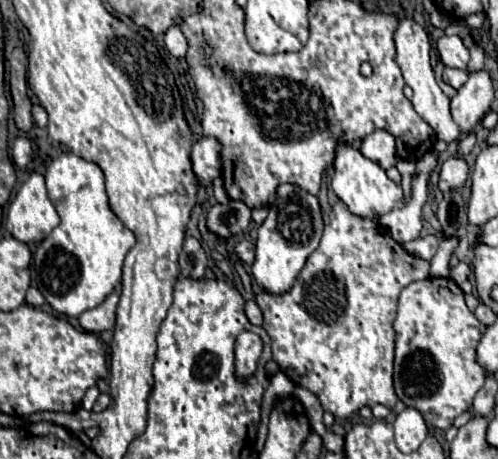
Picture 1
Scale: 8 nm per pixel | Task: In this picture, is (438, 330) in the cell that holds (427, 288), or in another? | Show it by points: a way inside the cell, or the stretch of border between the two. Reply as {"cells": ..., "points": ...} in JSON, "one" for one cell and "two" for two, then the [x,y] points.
{"cells":"one","points":[[432,305]]}

